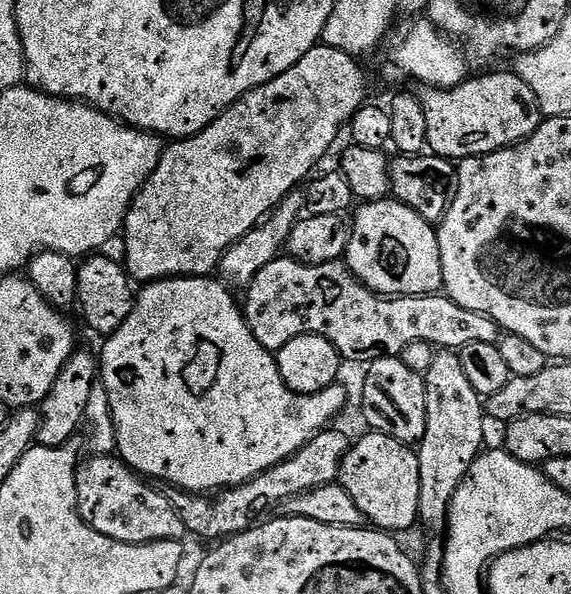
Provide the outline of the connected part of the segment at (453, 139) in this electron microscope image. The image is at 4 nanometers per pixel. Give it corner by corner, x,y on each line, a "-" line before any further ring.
514,71
507,73
487,73
484,77
472,76
452,89
422,90
423,94
417,97
425,111
425,123
427,124
427,149
434,156
448,159
462,159
465,157
483,157
498,149
507,149
510,145
516,145
523,141
533,131
537,131
541,114
535,93
525,84

